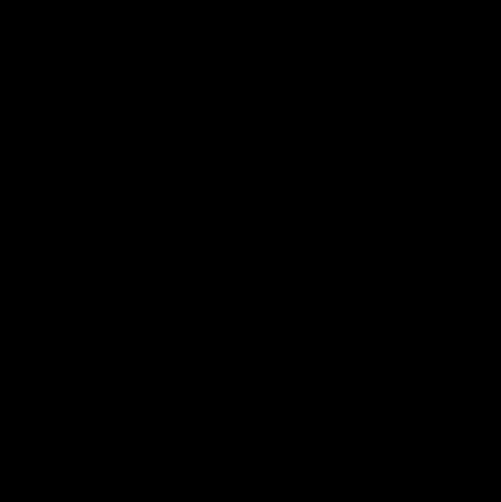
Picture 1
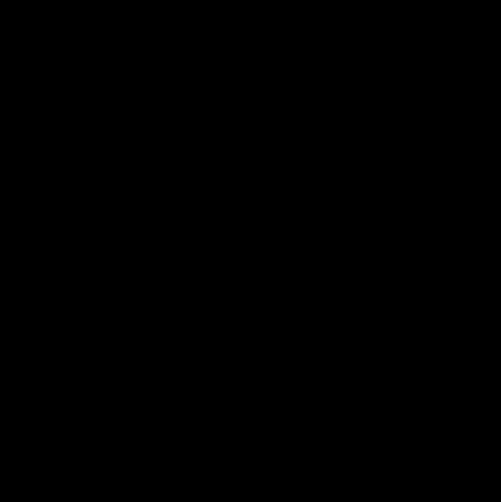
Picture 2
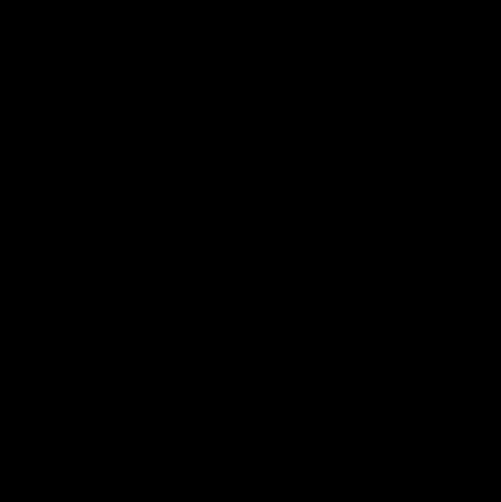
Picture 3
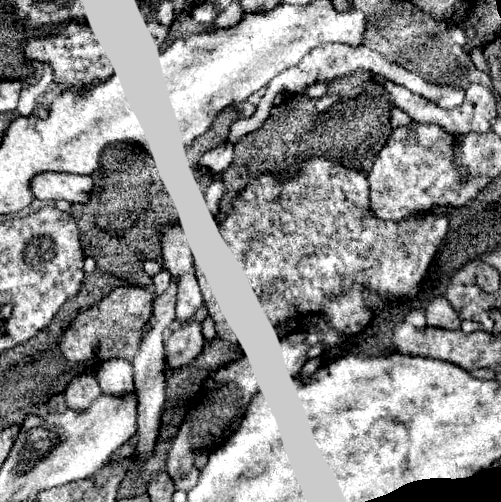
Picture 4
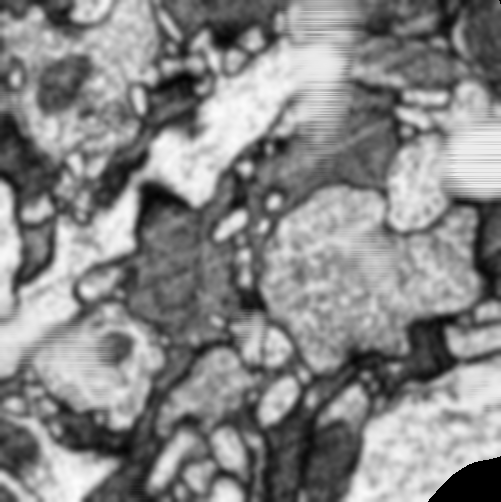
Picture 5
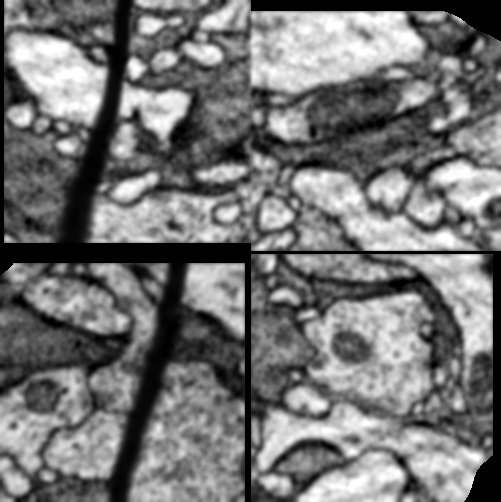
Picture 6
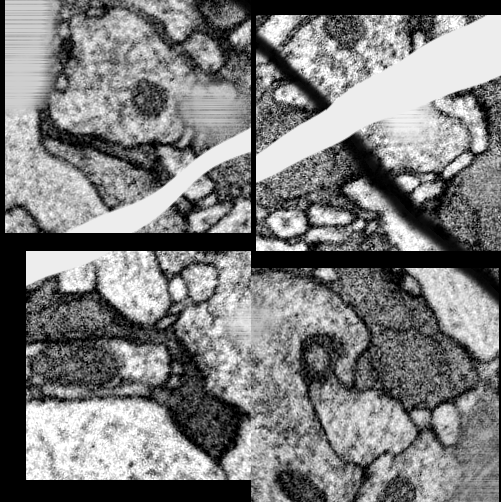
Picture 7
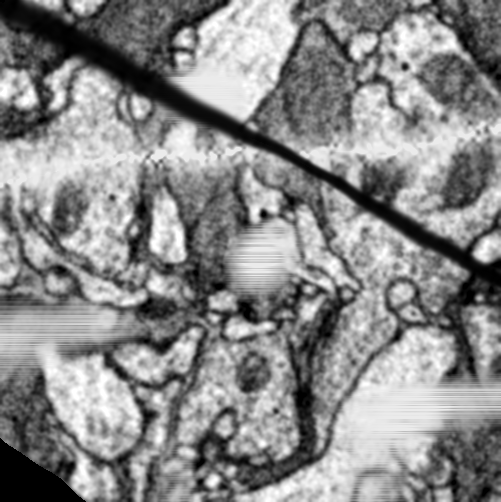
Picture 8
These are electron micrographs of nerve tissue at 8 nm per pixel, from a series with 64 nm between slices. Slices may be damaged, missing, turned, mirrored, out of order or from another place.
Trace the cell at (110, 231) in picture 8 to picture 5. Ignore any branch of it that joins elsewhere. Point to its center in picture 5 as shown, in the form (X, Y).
(75, 96)

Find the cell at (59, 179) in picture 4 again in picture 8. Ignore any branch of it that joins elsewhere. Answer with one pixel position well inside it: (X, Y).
(145, 364)

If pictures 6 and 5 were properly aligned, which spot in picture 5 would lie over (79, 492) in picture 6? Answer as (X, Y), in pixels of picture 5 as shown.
(384, 147)

